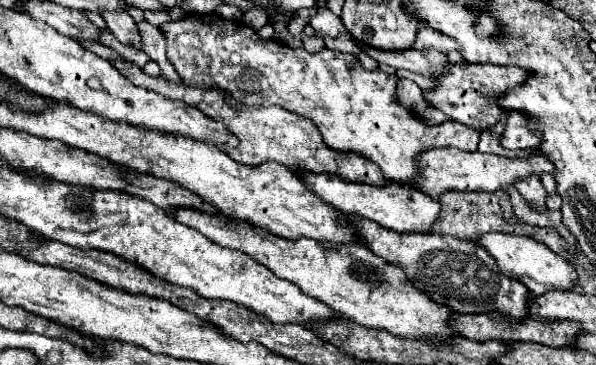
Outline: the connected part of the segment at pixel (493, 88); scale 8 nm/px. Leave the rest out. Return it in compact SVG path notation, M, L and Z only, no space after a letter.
M451 64L451 72L443 76L443 80L435 80L437 86L433 92L425 92L425 98L445 112L451 120L467 124L477 130L485 130L495 126L505 112L497 100L509 90L523 86L531 72L517 66L495 66L495 64Z

